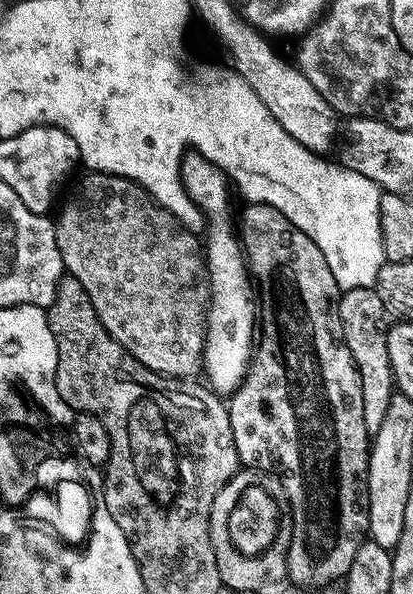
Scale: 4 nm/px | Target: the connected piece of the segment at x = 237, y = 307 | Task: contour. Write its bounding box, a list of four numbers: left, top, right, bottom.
[181,151,259,395]

